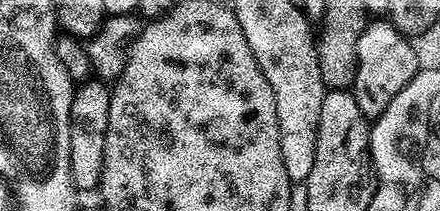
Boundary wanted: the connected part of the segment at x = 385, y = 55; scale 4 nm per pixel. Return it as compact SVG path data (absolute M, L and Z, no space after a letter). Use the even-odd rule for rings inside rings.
M379 18L368 23L367 29L357 42L357 74L353 85L353 95L361 114L373 122L409 86L409 82L420 72L414 46L408 37L395 29L395 25L386 19Z

